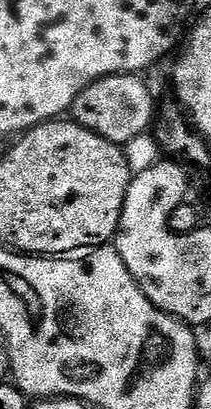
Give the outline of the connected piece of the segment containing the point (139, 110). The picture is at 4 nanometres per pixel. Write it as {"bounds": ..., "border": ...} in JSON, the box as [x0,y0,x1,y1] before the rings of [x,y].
{"bounds":[72,74,156,146],"border":[[[138,74],[125,76],[105,76],[94,80],[92,86],[85,88],[76,98],[72,109],[73,119],[82,128],[100,134],[113,144],[124,146],[132,138],[147,135],[151,131],[156,115],[156,103],[148,85]]]}

